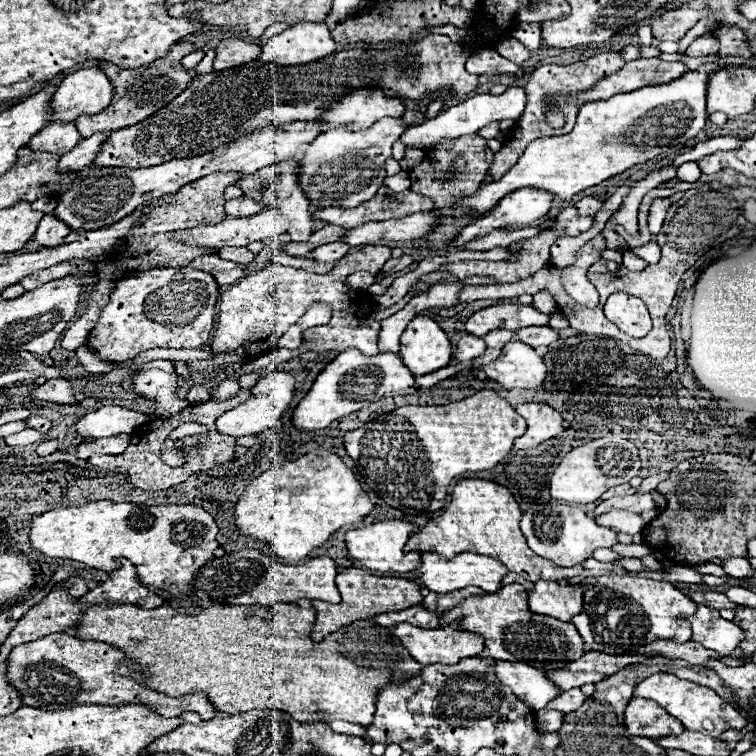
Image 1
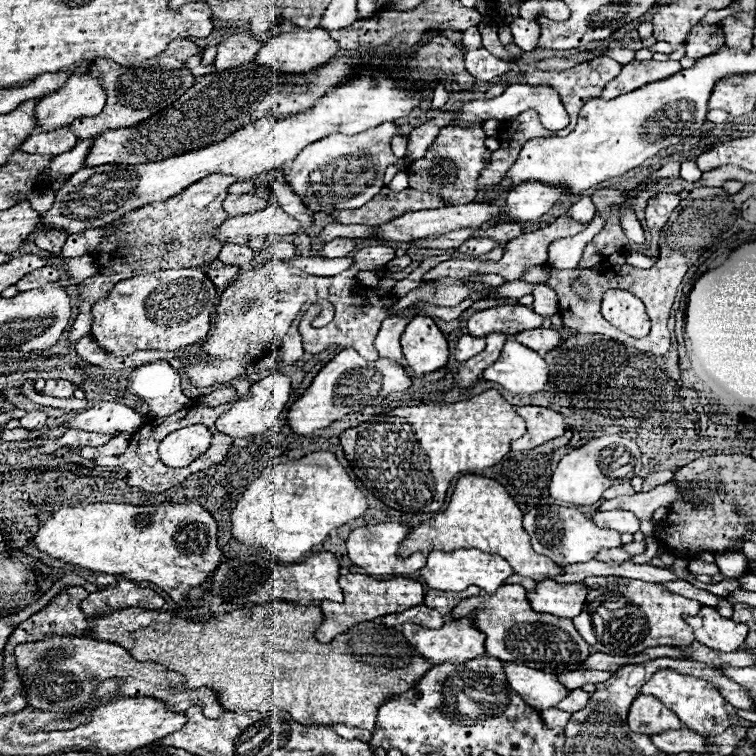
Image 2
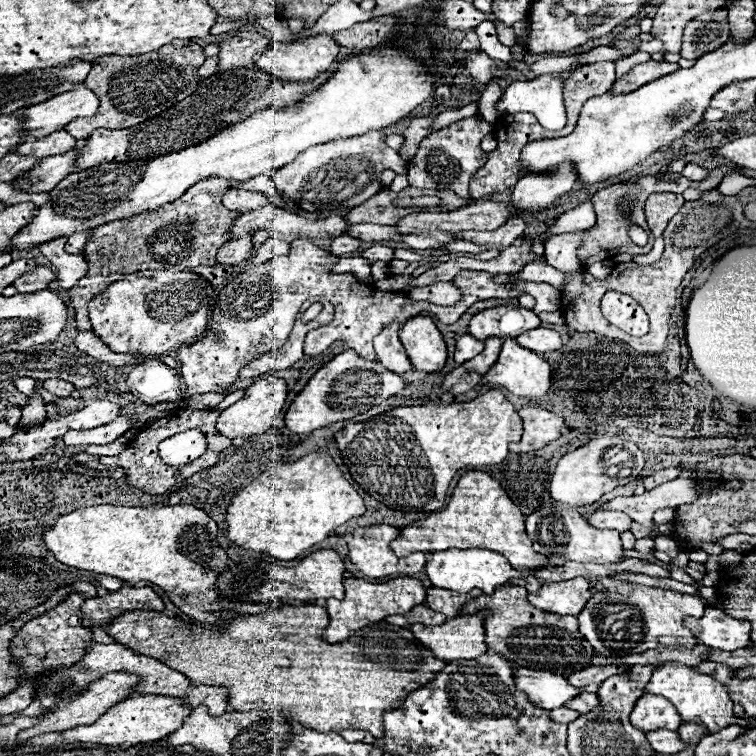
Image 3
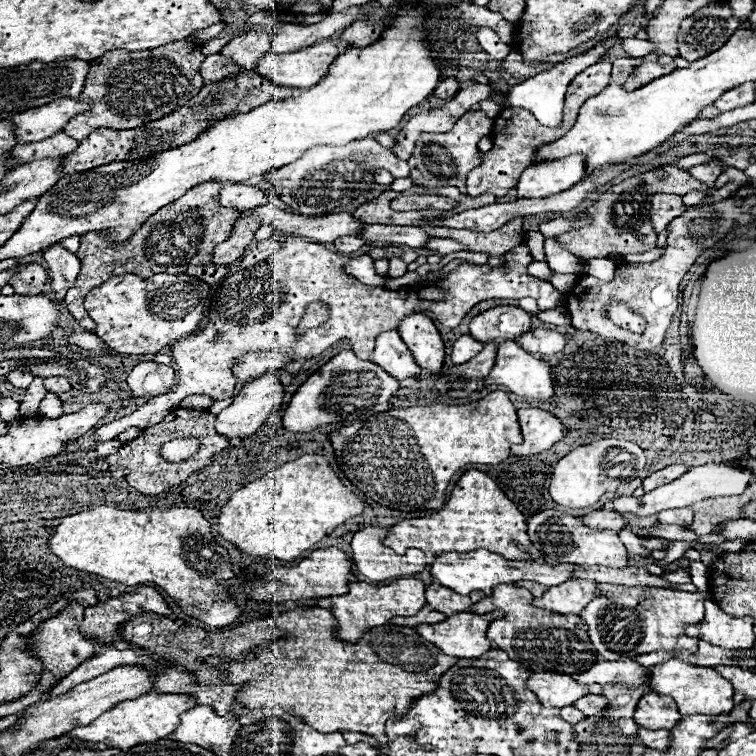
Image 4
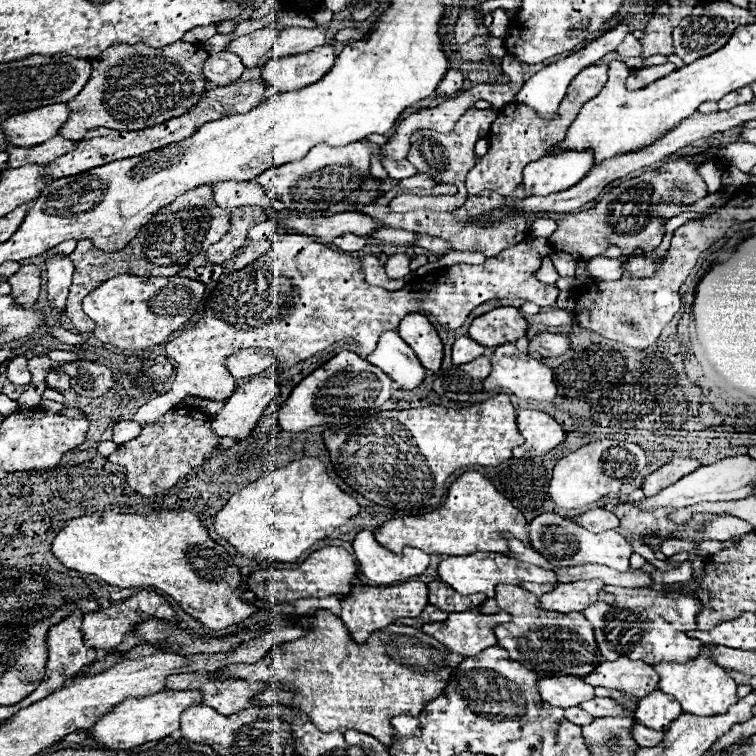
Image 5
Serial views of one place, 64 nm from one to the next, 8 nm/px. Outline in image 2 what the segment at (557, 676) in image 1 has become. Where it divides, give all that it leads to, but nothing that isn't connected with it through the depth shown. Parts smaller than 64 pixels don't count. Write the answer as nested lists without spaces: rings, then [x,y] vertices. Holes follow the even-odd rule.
[[[574,670],[574,672],[566,672],[566,674],[560,674],[560,682],[564,686],[568,686],[570,690],[576,690],[576,688],[582,688],[584,684],[598,684],[598,682],[604,682],[612,676],[612,672],[602,672],[602,670]]]

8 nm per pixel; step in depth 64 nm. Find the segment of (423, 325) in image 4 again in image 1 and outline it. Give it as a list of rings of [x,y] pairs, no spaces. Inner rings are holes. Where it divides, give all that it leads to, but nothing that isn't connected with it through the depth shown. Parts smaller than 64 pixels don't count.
[[[416,316],[402,334],[400,356],[414,376],[446,368],[452,358],[450,340],[428,316]]]

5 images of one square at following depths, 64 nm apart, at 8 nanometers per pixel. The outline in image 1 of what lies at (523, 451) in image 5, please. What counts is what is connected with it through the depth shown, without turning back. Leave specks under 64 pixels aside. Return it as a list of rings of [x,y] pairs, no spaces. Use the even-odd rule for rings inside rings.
[[[532,402],[520,404],[520,406],[516,406],[516,412],[528,422],[526,434],[514,440],[516,450],[534,448],[534,446],[538,446],[550,438],[556,438],[564,432],[562,416],[546,404],[532,404]]]

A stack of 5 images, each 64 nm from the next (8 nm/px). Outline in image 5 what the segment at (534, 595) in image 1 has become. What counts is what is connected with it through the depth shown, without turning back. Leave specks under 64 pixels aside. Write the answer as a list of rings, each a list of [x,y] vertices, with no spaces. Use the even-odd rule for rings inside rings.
[[[590,580],[590,582],[568,582],[558,584],[556,590],[540,596],[542,610],[552,610],[560,614],[570,612],[584,612],[594,602],[604,601],[613,604],[615,596],[604,591],[602,580]]]

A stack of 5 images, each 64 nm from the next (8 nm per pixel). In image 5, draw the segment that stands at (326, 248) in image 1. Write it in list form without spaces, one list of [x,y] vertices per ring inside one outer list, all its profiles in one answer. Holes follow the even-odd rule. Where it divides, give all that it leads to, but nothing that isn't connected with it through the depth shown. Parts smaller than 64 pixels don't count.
[[[342,234],[340,238],[336,238],[336,246],[342,250],[342,252],[358,252],[366,246],[366,240],[368,238],[360,238],[360,236],[354,236],[354,234]]]

